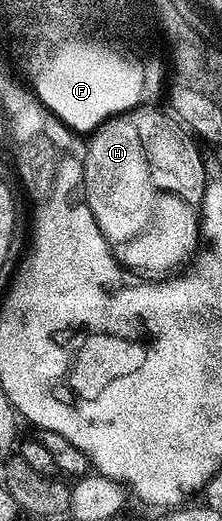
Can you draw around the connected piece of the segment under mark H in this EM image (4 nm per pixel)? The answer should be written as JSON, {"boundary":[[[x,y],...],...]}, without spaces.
{"boundary":[[[139,109],[119,114],[101,124],[89,137],[83,166],[84,200],[118,264],[135,263],[138,270],[164,276],[170,268],[168,260],[180,264],[186,256],[197,253],[199,215],[193,205],[151,185],[136,130],[139,118]]]}

